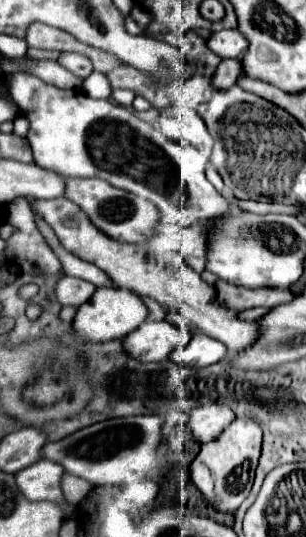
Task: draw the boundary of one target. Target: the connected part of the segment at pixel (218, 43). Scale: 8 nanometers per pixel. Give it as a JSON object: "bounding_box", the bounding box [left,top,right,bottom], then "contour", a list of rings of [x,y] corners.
{"bounding_box":[207,29,247,59],"contour":[[[229,29],[229,31],[217,31],[209,37],[207,41],[209,49],[213,53],[217,53],[223,59],[231,59],[231,57],[241,57],[247,51],[247,39],[237,31],[237,29]]]}

